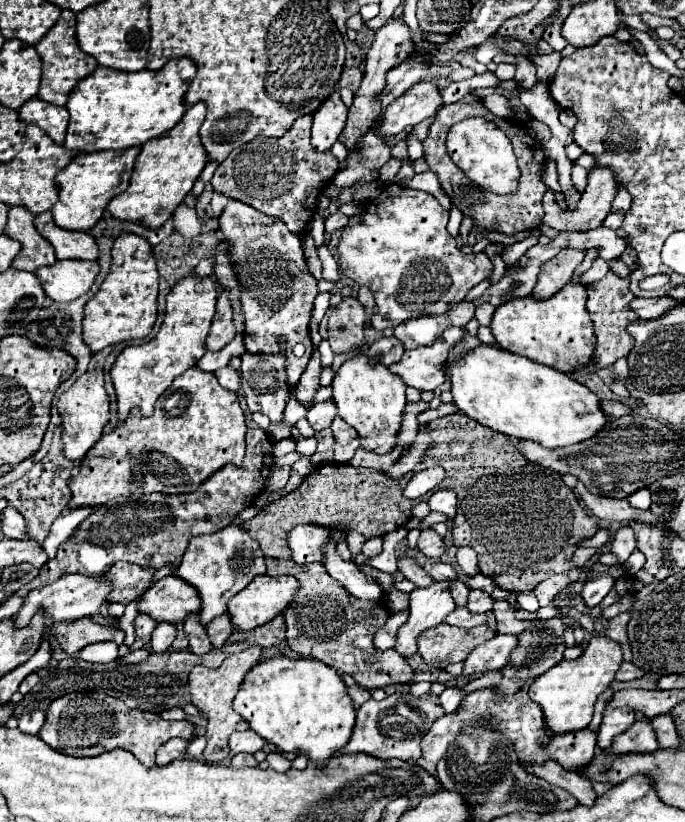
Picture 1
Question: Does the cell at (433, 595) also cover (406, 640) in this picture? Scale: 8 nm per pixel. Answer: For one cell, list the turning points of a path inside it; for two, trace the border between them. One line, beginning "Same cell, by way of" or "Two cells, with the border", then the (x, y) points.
Same cell, by way of (417, 617)

